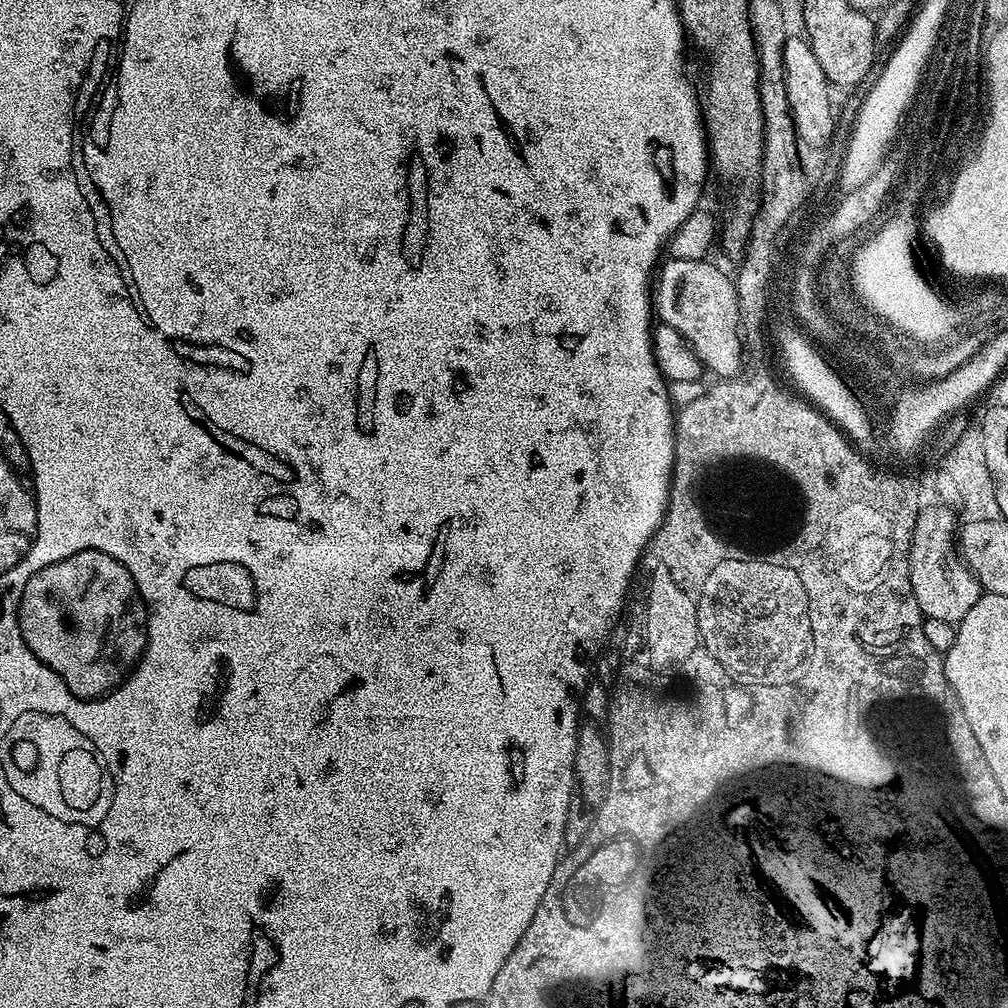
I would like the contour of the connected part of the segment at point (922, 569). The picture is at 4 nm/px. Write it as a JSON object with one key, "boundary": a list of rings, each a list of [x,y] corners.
{"boundary":[[[925,511],[916,520],[912,545],[908,551],[910,586],[914,590],[914,598],[918,598],[920,613],[925,618],[939,618],[942,622],[957,625],[962,618],[966,618],[966,614],[970,614],[970,606],[980,600],[982,589],[976,575],[964,563],[958,551],[957,513],[944,511]]]}

